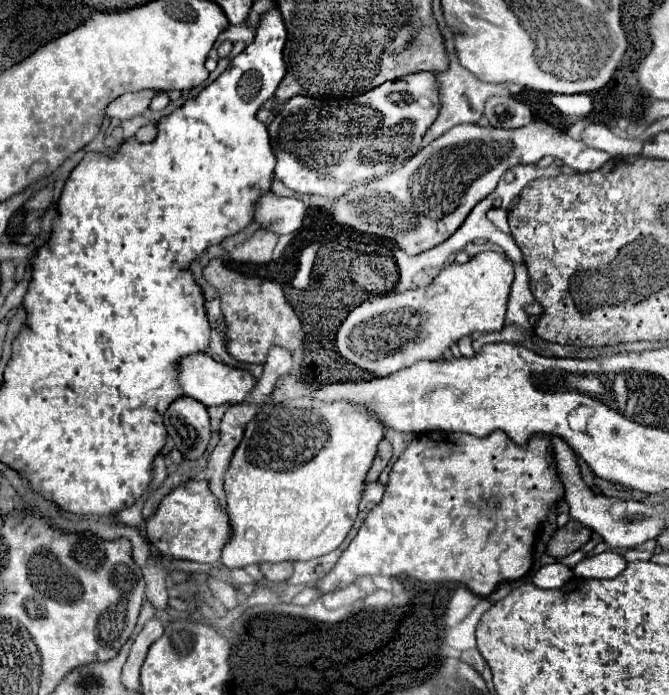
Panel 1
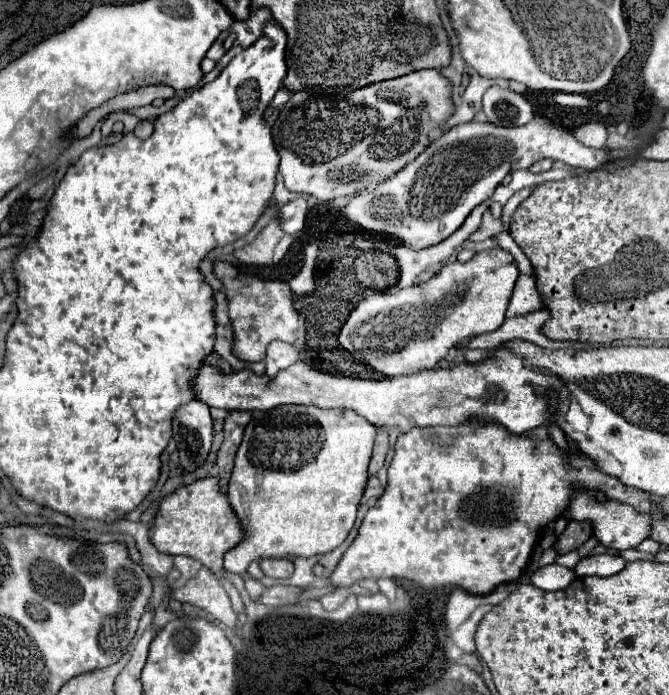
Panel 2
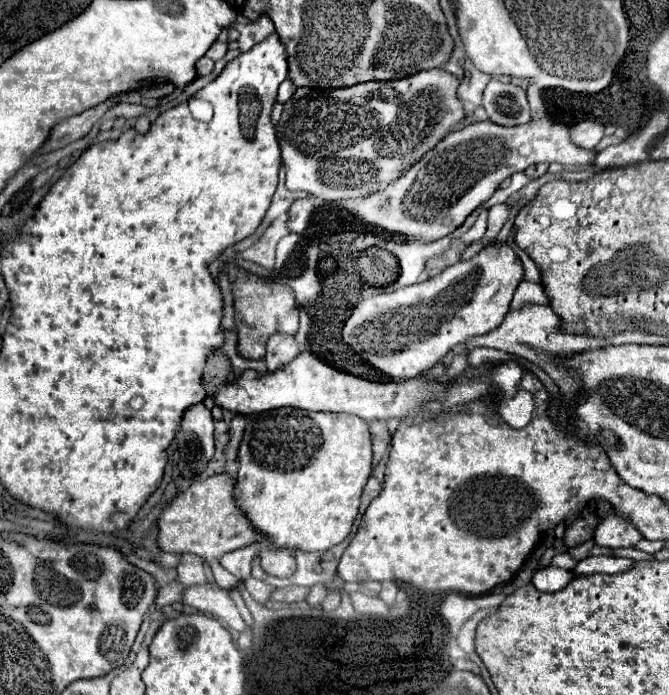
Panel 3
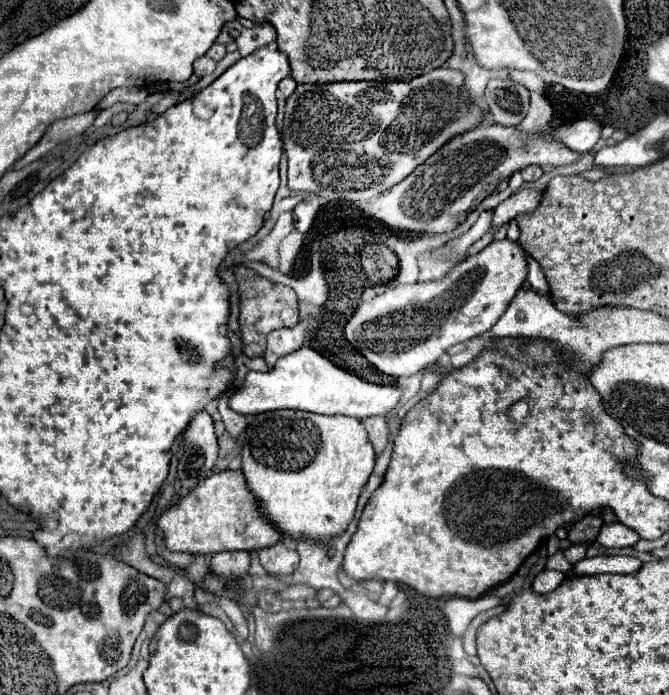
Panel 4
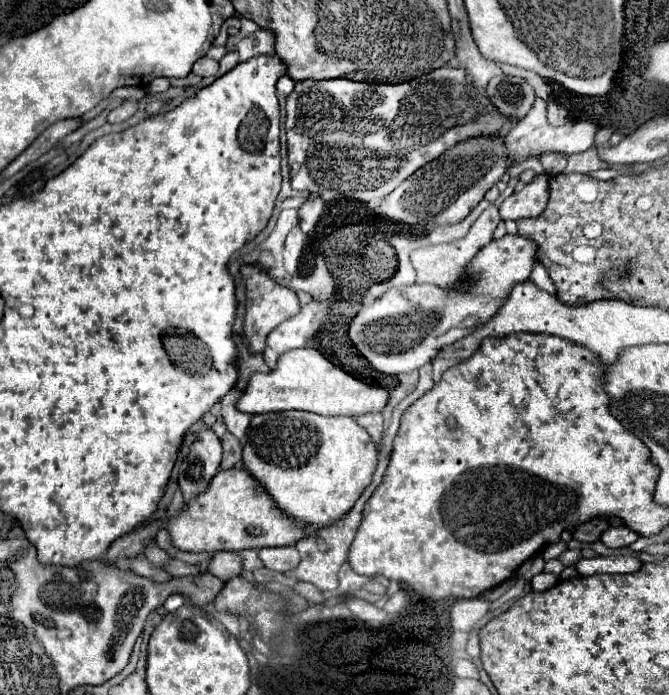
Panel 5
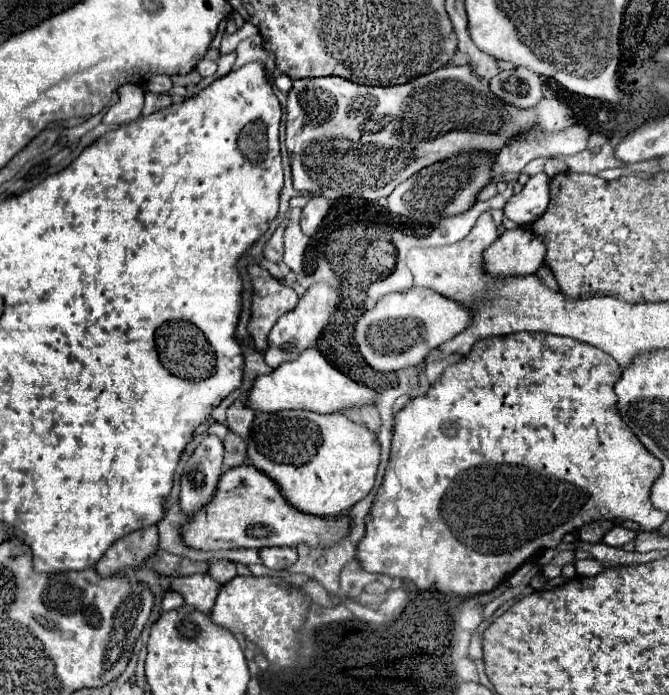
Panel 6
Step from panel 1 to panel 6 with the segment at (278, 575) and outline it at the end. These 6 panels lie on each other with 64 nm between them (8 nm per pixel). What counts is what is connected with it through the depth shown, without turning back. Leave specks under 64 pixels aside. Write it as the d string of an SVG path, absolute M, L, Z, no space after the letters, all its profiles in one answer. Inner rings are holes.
M262 548L260 558L266 568L286 570L298 560L298 552L296 548Z

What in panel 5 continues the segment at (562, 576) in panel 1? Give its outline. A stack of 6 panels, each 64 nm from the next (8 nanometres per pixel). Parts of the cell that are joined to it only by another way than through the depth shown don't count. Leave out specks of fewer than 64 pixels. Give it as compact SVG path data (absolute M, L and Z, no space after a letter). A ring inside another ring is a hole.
M540 572L540 574L534 576L534 580L532 580L532 590L536 590L536 592L544 592L544 590L552 588L556 582L558 582L558 576L556 576L556 574Z

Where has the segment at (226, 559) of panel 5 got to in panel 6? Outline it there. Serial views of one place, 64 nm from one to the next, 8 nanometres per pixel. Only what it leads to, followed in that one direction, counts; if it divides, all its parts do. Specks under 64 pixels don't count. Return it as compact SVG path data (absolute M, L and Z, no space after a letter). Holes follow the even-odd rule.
M218 560L218 562L210 564L208 574L210 574L216 582L226 584L226 582L230 582L230 580L232 580L238 572L236 572L236 564L234 564L234 562L224 562L224 560Z

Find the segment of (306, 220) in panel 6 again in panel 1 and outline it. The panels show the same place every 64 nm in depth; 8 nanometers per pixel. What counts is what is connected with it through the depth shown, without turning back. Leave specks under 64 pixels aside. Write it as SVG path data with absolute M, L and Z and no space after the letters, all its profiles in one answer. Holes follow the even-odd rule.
M268 190L256 200L254 222L258 222L260 228L276 234L292 234L302 226L304 214L306 206L302 200L278 196Z

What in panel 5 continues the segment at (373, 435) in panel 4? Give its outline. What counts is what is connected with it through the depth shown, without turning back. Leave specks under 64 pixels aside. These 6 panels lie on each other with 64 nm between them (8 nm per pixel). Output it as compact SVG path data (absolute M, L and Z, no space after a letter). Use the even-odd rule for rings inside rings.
M382 414L358 416L358 418L354 418L354 420L358 420L358 424L360 424L360 426L364 426L364 428L368 430L368 434L370 434L370 436L372 436L372 440L376 442L376 446L380 446L380 438L382 438L382 424L384 424Z

